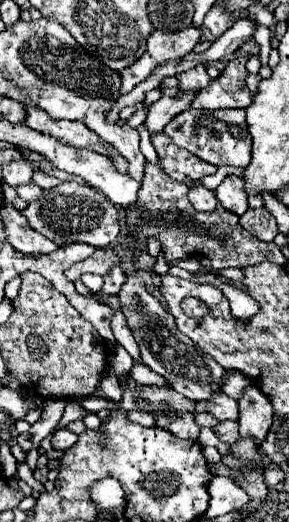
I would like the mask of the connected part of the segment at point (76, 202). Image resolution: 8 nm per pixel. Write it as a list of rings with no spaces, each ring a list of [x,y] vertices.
[[[61,182],[51,190],[43,190],[43,194],[27,206],[23,216],[27,216],[31,228],[51,238],[61,248],[73,242],[105,248],[119,234],[119,210],[107,200],[105,194],[77,182]]]

